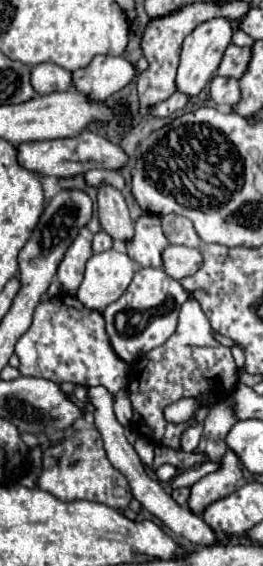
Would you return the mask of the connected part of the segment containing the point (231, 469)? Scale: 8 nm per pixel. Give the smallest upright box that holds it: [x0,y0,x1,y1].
[189,449,243,515]

